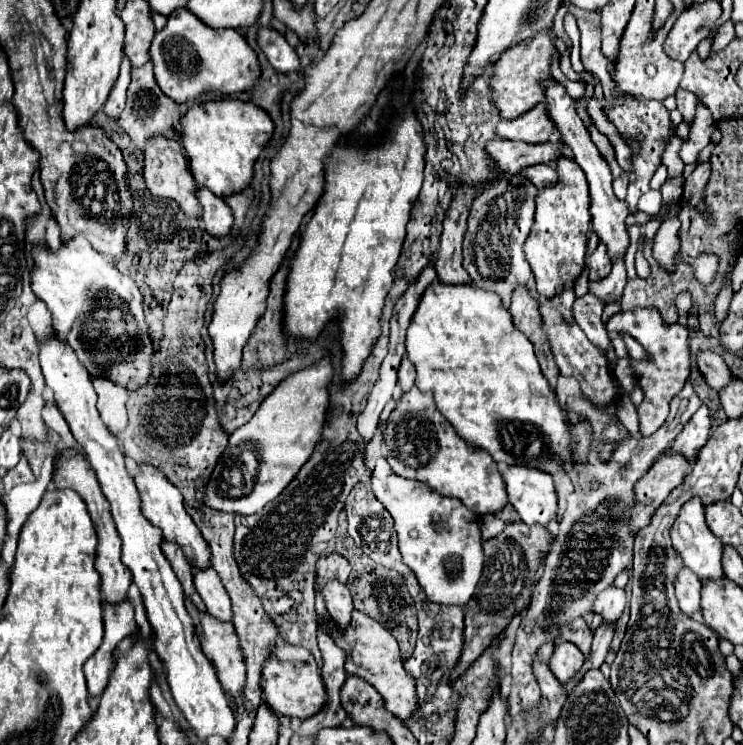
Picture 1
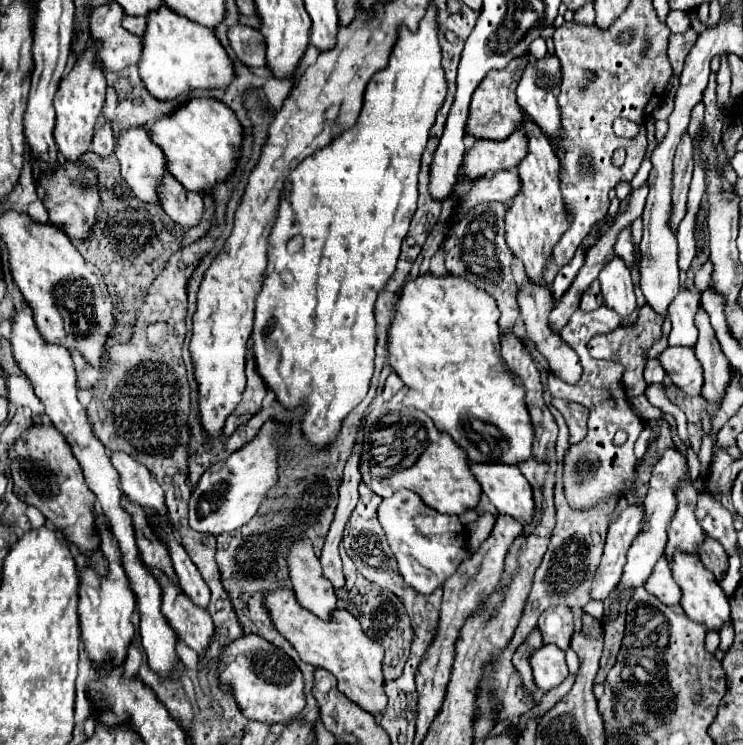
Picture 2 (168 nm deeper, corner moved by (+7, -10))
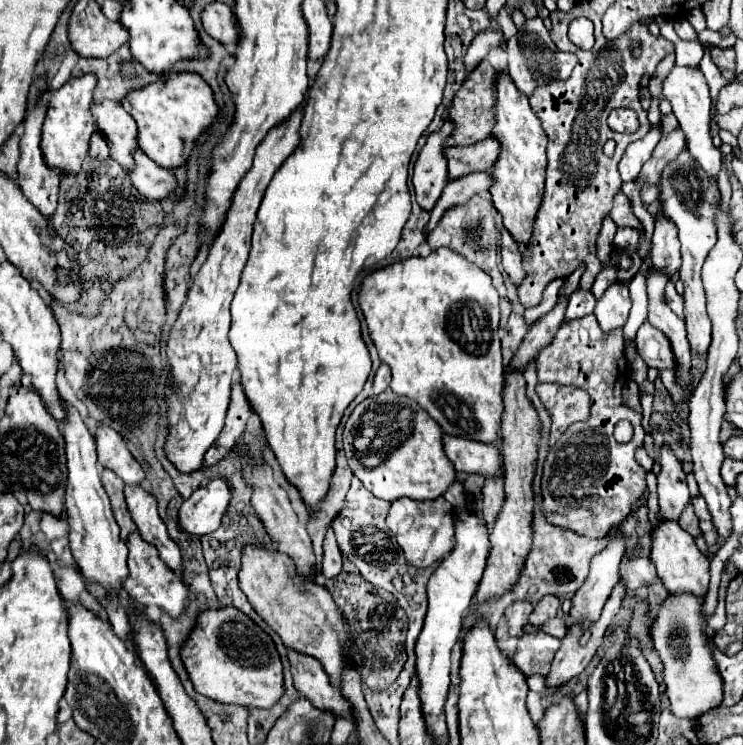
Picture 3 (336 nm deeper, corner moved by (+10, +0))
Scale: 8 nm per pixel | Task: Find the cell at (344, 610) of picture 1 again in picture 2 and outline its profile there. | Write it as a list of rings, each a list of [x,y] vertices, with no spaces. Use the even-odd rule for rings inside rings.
[[[297,541],[289,553],[289,571],[293,581],[293,591],[297,601],[321,619],[331,619],[337,607],[337,597],[333,585],[323,577],[321,563],[311,551],[311,545]]]

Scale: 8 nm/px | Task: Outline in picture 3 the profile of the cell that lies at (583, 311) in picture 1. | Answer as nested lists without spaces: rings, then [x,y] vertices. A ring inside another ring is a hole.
[[[594,315],[582,317],[580,321],[566,323],[560,327],[556,339],[540,357],[536,359],[536,369],[538,369],[538,381],[550,381],[550,383],[560,383],[560,385],[574,385],[580,389],[586,389],[590,399],[592,399],[592,409],[590,417],[584,423],[574,423],[566,429],[566,433],[556,441],[554,447],[550,447],[548,457],[544,461],[544,475],[542,475],[542,513],[548,523],[556,527],[570,529],[578,535],[586,535],[592,539],[604,539],[610,535],[612,529],[620,527],[622,521],[628,517],[632,503],[642,495],[646,489],[646,471],[644,467],[636,461],[636,449],[644,441],[644,429],[640,425],[642,415],[630,407],[624,405],[622,395],[616,395],[616,383],[620,377],[626,373],[626,357],[624,357],[624,339],[622,331],[616,329],[616,333],[604,333],[596,321]],[[620,419],[628,419],[634,427],[634,437],[630,443],[620,445],[612,437],[614,425]]]

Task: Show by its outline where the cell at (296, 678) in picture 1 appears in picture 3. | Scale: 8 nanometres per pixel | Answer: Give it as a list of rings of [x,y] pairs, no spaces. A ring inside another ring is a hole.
[[[236,607],[202,611],[180,657],[194,689],[218,703],[270,709],[284,693],[282,663],[270,635]]]

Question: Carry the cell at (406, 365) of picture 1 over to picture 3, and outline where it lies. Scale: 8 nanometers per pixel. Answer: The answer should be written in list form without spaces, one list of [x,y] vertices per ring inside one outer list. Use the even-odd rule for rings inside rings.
[[[382,363],[382,365],[378,367],[376,375],[374,375],[374,393],[376,393],[376,395],[382,393],[388,385],[390,385],[390,369],[388,369],[388,365]]]

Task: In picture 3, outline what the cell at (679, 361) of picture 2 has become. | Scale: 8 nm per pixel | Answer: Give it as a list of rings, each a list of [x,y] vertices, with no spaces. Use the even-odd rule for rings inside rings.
[[[644,321],[636,333],[636,347],[638,347],[638,355],[644,359],[648,367],[674,369],[674,357],[668,339],[658,329],[654,329],[648,321]]]

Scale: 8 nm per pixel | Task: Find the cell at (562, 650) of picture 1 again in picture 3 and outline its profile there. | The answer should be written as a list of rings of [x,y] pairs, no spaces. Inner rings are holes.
[[[526,633],[518,639],[514,663],[520,667],[520,671],[530,677],[534,673],[548,675],[552,657],[560,649],[560,641],[548,633]]]

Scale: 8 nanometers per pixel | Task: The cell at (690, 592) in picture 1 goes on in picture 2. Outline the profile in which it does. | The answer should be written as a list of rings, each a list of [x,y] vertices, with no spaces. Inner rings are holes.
[[[659,559],[659,563],[655,565],[655,571],[649,575],[645,587],[653,595],[657,595],[665,605],[681,607],[681,589],[677,585],[677,581],[673,579],[667,559]]]

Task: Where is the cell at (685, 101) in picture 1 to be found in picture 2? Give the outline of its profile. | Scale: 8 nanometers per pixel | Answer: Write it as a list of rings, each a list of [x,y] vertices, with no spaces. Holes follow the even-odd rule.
[[[685,131],[677,145],[675,165],[673,165],[673,213],[671,213],[671,229],[675,231],[679,221],[685,217],[687,191],[693,173],[693,153],[691,153],[691,137]]]

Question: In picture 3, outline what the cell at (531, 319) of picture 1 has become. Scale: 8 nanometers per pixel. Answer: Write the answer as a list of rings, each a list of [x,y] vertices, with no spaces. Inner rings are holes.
[[[508,369],[506,373],[506,385],[504,385],[504,413],[502,413],[502,457],[504,457],[504,505],[498,511],[498,519],[494,523],[492,535],[490,535],[490,555],[486,563],[486,571],[482,575],[482,581],[476,591],[476,601],[484,603],[488,599],[500,597],[504,591],[508,591],[516,577],[520,575],[524,557],[528,555],[528,549],[532,545],[532,479],[536,469],[536,447],[540,439],[540,421],[538,413],[532,407],[532,403],[526,397],[526,381],[522,373],[512,373]]]

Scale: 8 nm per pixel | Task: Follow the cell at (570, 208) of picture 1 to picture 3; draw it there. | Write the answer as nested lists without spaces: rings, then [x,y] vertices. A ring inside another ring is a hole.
[[[506,71],[496,75],[496,123],[490,133],[500,143],[500,155],[492,169],[490,195],[494,207],[500,211],[504,227],[524,249],[532,237],[532,221],[540,207],[546,177],[546,133],[538,115],[532,111],[528,97],[516,89]]]

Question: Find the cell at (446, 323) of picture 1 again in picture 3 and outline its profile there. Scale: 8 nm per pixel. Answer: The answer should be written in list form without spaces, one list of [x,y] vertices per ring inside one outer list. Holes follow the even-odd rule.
[[[440,247],[428,257],[408,257],[372,271],[360,285],[358,303],[368,321],[370,339],[378,349],[380,359],[392,369],[390,389],[396,395],[412,397],[422,405],[444,433],[494,443],[504,411],[504,367],[498,337],[498,293],[492,287],[490,277],[460,253]]]

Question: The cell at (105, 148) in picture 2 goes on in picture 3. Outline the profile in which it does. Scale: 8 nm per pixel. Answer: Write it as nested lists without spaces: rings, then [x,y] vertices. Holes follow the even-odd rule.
[[[98,131],[94,133],[94,137],[92,137],[92,141],[90,141],[90,157],[100,159],[100,161],[108,159],[108,145],[106,145],[104,137],[102,137]]]

